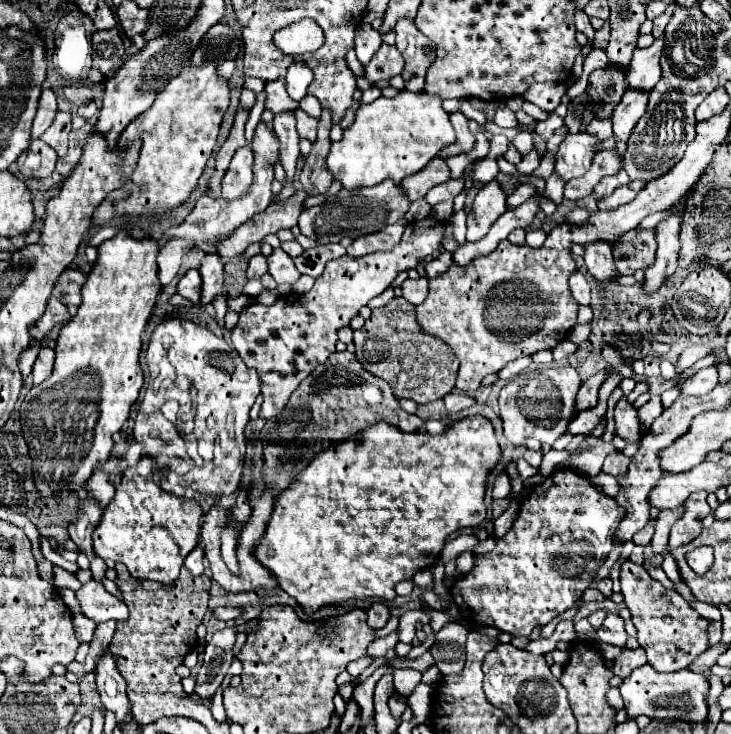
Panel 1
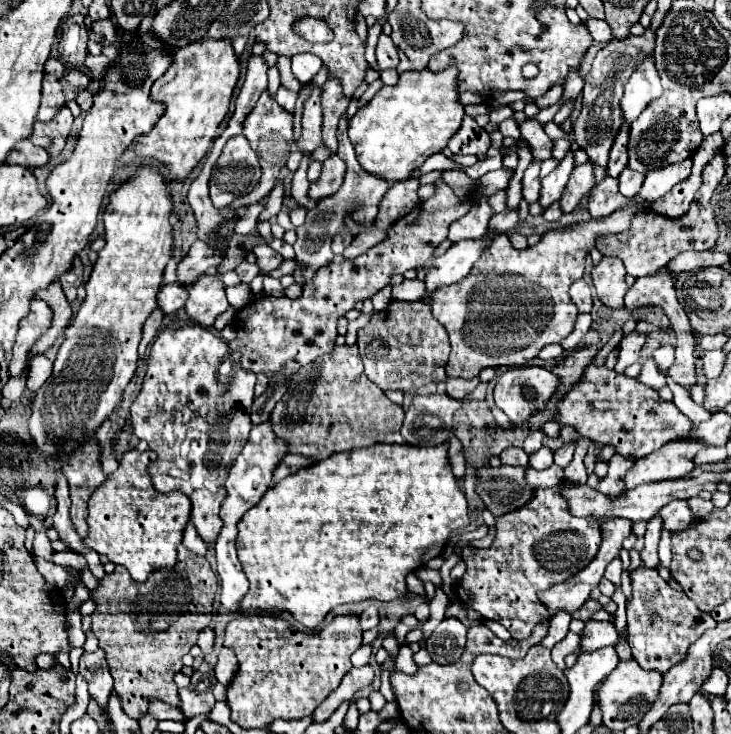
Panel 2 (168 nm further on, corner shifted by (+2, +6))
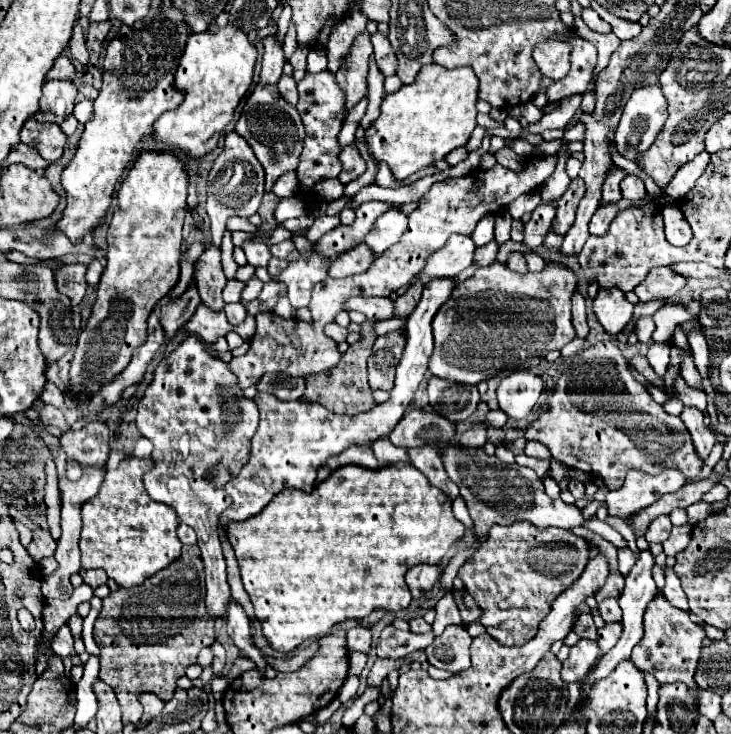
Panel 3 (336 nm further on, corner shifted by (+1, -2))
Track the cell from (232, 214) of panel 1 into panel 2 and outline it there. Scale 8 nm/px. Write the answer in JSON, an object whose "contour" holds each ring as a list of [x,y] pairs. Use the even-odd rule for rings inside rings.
{"contour":[[[265,91],[259,97],[259,101],[253,107],[253,111],[243,121],[243,135],[251,143],[251,149],[257,153],[263,175],[259,179],[259,185],[251,193],[247,193],[245,197],[235,197],[235,201],[229,205],[229,209],[239,209],[239,207],[253,205],[253,203],[265,199],[271,193],[271,189],[273,189],[273,185],[275,185],[275,181],[279,177],[279,169],[287,163],[287,157],[291,153],[291,145],[293,145],[293,113],[281,109],[277,105],[277,101],[269,95],[269,91]]]}

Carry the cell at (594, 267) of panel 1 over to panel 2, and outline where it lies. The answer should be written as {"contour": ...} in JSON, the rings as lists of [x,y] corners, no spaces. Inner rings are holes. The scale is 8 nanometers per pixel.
{"contour":[[[603,257],[591,271],[593,285],[597,289],[597,297],[613,309],[623,307],[623,297],[627,291],[625,283],[625,267],[623,261],[615,257]]]}

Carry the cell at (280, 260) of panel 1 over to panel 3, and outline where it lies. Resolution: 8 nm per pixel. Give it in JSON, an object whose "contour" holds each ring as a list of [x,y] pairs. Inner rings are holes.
{"contour":[[[250,239],[242,245],[246,257],[248,257],[248,263],[254,265],[254,267],[266,267],[268,261],[270,261],[270,251],[268,251],[268,245],[260,239]]]}

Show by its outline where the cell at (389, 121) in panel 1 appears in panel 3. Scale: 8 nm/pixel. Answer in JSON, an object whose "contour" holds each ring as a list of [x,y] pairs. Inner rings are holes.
{"contour":[[[436,63],[424,65],[414,83],[402,85],[400,91],[384,97],[380,117],[366,129],[366,141],[374,157],[386,161],[394,177],[402,181],[468,143],[476,127],[476,101],[478,77],[472,67],[444,69]]]}

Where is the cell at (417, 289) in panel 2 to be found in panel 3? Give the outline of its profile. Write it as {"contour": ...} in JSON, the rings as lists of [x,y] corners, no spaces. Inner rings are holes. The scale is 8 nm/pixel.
{"contour":[[[352,297],[344,311],[360,311],[366,317],[382,321],[394,315],[394,301],[388,297]]]}

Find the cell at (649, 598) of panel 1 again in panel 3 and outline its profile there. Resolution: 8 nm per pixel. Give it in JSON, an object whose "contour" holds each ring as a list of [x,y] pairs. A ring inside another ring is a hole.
{"contour":[[[658,595],[656,599],[650,601],[646,615],[644,615],[644,637],[642,641],[634,647],[632,651],[632,663],[646,671],[652,673],[658,683],[676,683],[684,681],[692,695],[698,697],[698,687],[694,683],[694,671],[700,659],[700,651],[704,645],[708,645],[710,639],[704,635],[702,627],[692,621],[692,613],[680,611],[672,607],[664,595]]]}

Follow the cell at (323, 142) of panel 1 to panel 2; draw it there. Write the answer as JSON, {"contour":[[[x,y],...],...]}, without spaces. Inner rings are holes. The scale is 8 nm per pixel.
{"contour":[[[329,79],[323,85],[323,147],[327,147],[331,155],[337,153],[335,131],[337,131],[339,117],[347,111],[347,105],[349,105],[349,99],[343,97],[339,81]]]}

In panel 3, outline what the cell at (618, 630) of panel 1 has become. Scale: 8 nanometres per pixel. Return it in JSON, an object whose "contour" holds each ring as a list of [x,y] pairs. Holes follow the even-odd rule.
{"contour":[[[580,639],[576,645],[570,647],[570,655],[568,659],[562,663],[562,671],[560,671],[560,677],[566,681],[566,683],[572,683],[572,681],[580,681],[588,671],[590,667],[594,665],[596,657],[598,657],[598,643],[596,641],[588,641],[588,639]]]}

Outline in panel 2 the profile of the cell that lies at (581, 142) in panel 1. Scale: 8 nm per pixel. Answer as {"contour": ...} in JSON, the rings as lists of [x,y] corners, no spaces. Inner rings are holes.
{"contour":[[[569,149],[567,155],[559,161],[557,169],[553,173],[549,173],[543,181],[541,181],[541,197],[539,197],[539,203],[547,209],[553,201],[557,201],[567,185],[567,179],[571,175],[575,167],[575,161],[573,161],[573,151]]]}

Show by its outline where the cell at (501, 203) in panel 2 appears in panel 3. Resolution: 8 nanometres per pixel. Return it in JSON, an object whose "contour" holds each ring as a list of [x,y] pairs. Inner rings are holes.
{"contour":[[[484,217],[472,233],[472,241],[476,247],[482,247],[494,239],[494,217]]]}

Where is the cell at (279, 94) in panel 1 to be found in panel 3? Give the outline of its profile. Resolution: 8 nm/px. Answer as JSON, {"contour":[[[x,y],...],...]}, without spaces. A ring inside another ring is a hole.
{"contour":[[[300,45],[296,47],[296,51],[294,51],[294,55],[290,57],[290,63],[292,63],[292,67],[294,67],[294,79],[296,81],[300,81],[304,75],[306,75],[306,55],[308,55],[308,51],[310,49],[300,49]]]}

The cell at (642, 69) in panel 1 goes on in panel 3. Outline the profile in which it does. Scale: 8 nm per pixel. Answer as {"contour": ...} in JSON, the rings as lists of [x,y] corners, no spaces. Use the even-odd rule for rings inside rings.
{"contour":[[[648,85],[648,87],[636,89],[628,99],[628,103],[624,107],[624,113],[622,113],[622,119],[618,123],[618,129],[616,129],[616,149],[618,149],[618,153],[622,157],[630,159],[630,161],[640,161],[640,155],[650,149],[656,135],[664,127],[666,117],[668,117],[666,99],[662,95],[660,85]]]}

